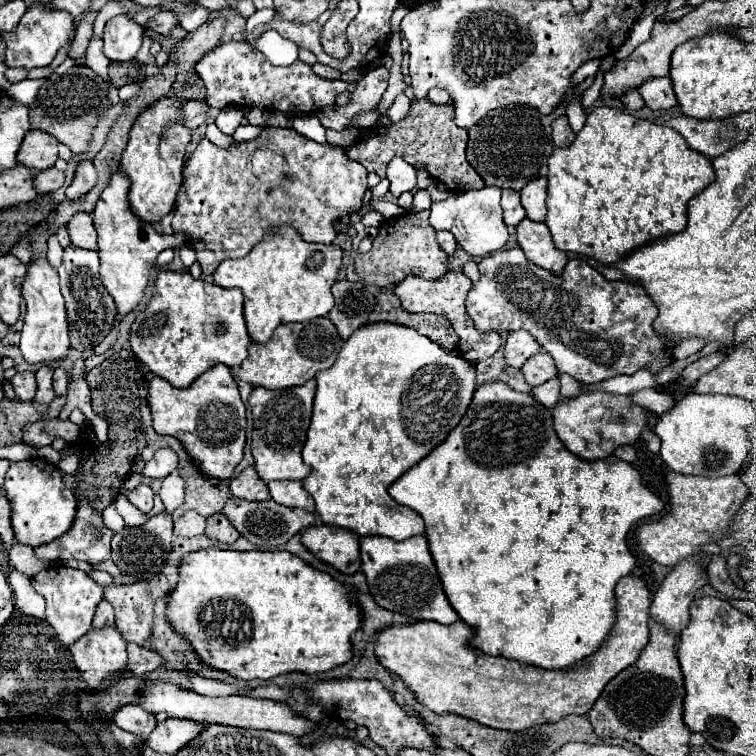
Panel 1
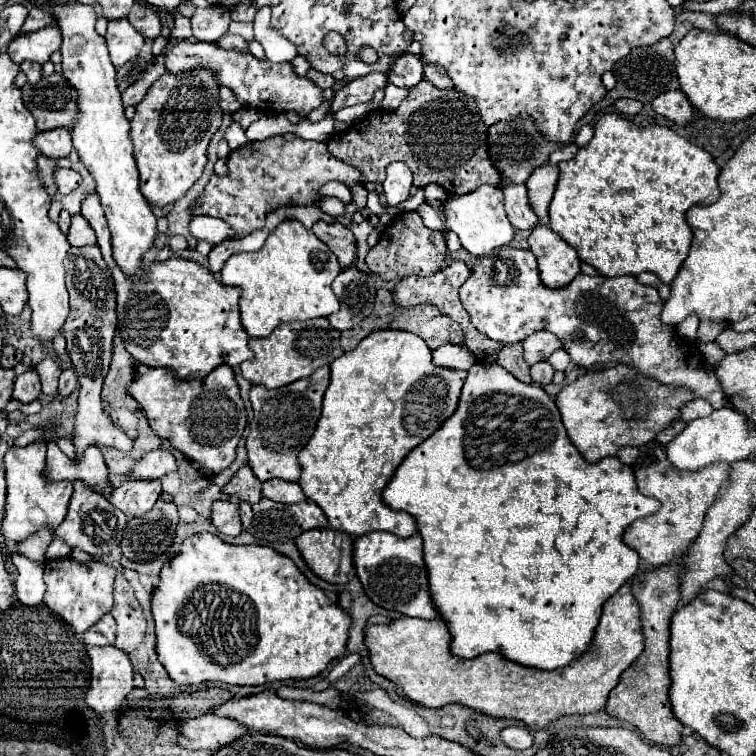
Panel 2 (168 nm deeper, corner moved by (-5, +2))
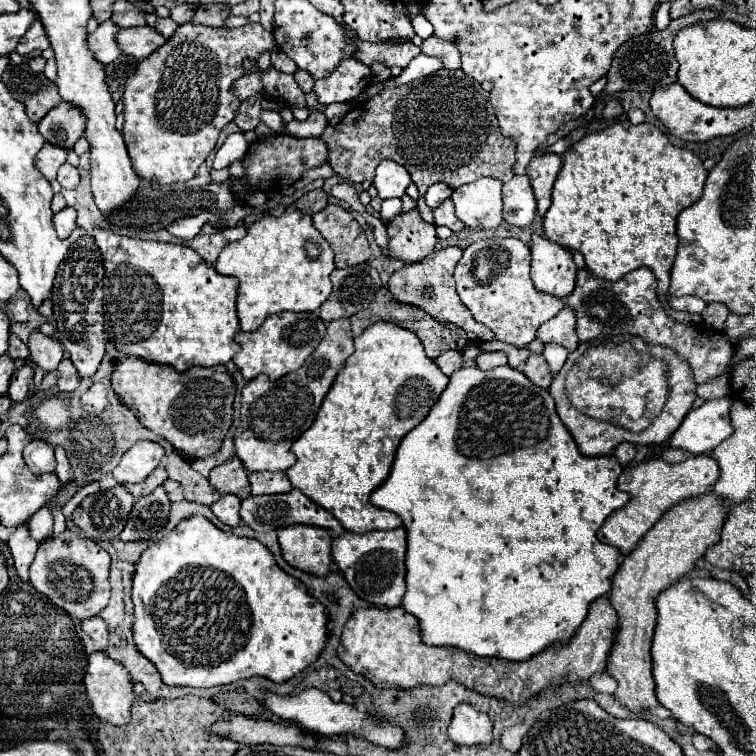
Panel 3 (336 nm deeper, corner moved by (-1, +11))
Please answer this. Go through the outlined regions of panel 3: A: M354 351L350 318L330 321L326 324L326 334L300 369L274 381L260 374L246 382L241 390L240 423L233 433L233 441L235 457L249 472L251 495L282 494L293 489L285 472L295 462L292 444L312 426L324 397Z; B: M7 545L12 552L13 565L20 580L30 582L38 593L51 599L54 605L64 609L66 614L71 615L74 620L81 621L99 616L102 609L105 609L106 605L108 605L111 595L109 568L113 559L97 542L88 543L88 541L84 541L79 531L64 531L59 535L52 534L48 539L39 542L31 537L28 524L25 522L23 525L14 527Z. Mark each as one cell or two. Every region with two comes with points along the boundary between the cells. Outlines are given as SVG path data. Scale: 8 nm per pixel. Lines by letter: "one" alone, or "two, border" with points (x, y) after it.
A: two, border (249, 472), (262, 470), (284, 472)
B: two, border (39, 542), (33, 560), (29, 564), (29, 581)

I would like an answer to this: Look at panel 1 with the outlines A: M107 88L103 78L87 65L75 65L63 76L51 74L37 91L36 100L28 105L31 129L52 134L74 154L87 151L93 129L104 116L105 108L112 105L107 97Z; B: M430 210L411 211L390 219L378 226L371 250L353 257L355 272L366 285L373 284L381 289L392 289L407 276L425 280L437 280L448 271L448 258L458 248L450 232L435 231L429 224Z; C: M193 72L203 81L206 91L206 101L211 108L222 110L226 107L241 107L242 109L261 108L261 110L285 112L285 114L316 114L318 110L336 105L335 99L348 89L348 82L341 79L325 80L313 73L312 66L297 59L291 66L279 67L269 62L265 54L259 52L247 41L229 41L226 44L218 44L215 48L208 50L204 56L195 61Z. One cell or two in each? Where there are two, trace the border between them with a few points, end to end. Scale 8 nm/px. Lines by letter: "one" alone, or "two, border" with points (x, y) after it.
A: one
B: two, border (436, 231), (436, 242), (448, 257)
C: one

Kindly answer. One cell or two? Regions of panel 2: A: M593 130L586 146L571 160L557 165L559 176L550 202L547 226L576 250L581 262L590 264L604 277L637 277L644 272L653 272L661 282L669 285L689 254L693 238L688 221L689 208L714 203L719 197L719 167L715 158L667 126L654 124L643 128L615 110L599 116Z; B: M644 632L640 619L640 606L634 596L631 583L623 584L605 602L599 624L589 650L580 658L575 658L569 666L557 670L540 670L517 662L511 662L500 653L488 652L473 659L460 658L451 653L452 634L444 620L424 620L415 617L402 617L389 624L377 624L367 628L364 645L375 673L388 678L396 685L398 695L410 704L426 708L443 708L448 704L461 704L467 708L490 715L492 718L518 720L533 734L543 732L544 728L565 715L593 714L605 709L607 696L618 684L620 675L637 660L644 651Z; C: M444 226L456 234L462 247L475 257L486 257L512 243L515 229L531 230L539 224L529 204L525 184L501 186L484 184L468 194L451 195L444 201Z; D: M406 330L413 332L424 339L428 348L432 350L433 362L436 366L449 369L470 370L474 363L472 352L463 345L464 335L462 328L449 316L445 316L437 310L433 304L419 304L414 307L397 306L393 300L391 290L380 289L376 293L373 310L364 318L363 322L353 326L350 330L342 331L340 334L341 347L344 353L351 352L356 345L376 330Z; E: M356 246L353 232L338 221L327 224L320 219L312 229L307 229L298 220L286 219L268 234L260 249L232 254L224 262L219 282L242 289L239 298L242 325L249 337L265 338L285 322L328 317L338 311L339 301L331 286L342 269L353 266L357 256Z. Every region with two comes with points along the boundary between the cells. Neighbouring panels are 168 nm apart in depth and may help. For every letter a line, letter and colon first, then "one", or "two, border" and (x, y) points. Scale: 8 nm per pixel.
A: one
B: one
C: two, border (503, 189), (502, 204), (505, 216), (514, 229)
D: two, border (462, 344), (444, 343), (432, 350)
E: two, border (312, 229), (311, 231), (337, 258), (337, 262), (342, 268)

